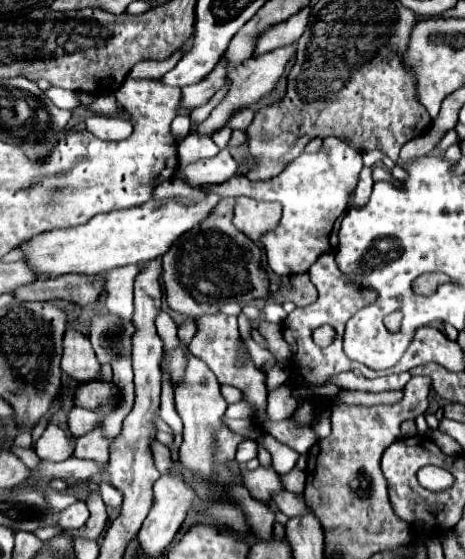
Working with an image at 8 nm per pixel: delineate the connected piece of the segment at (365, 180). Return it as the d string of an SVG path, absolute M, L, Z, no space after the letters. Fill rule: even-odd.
M363 168L363 170L361 170L361 174L359 174L357 188L355 188L355 208L361 208L361 206L365 206L365 202L369 200L371 188L373 188L371 168Z

